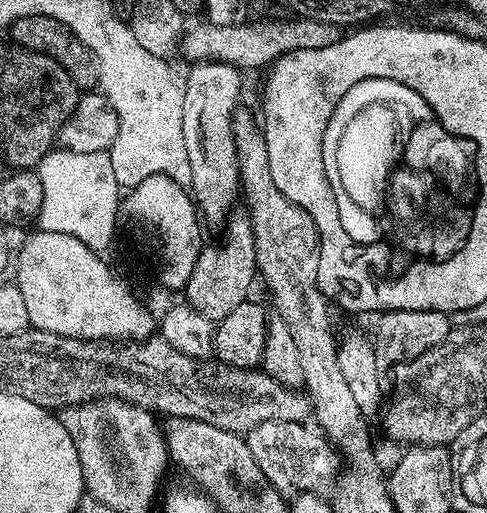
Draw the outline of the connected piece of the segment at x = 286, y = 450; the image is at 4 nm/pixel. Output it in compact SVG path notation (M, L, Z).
M269 422L256 424L256 428L245 435L260 471L268 478L269 484L285 496L303 494L305 490L329 491L340 473L338 451L317 429L306 428L301 422Z

